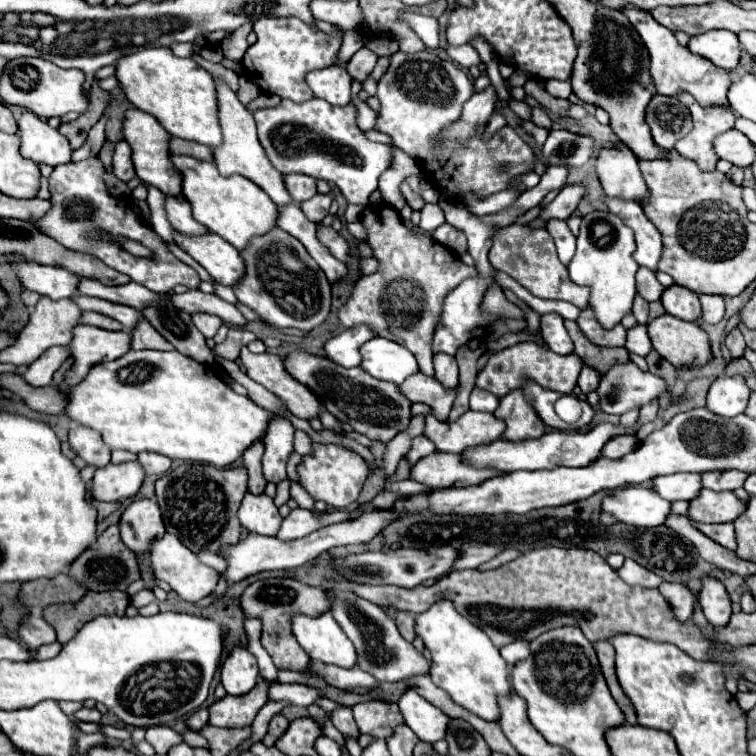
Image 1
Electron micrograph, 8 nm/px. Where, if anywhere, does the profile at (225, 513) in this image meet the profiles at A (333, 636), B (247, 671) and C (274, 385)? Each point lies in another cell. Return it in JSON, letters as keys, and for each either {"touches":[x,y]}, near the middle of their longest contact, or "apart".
{"A":"apart","B":"apart","C":"apart"}

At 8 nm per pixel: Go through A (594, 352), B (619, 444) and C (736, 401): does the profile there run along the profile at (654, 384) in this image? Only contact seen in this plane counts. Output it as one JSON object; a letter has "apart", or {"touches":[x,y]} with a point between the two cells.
{"A":{"touches":[613,364]},"B":"apart","C":"apart"}

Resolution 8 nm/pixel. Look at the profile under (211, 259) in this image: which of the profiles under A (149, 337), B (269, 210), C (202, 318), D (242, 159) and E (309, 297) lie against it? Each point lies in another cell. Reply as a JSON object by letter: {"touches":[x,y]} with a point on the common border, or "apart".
{"A":"apart","B":{"touches":[225,241]},"C":"apart","D":"apart","E":{"touches":[245,269]}}

